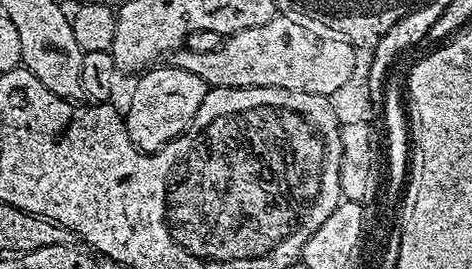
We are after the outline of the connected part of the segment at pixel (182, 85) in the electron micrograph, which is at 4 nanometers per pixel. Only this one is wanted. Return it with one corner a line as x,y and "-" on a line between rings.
153,67
140,74
141,82
133,93
133,104
129,107
133,112
129,115
131,135
143,153
157,153
186,132
197,118
207,92
206,83
199,79
199,75
172,67
161,68

